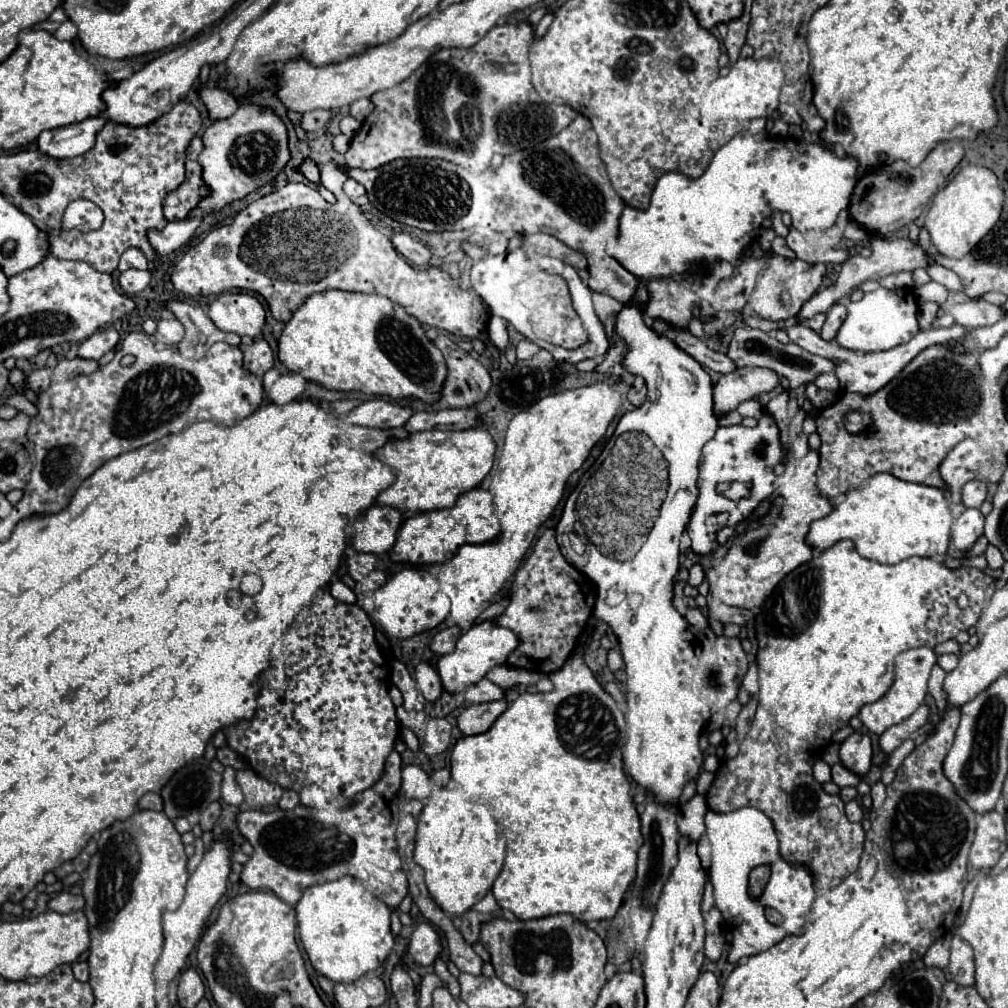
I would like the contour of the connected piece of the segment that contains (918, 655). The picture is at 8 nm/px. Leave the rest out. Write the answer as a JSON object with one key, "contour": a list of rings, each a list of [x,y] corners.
{"contour":[[[914,648],[914,650],[906,650],[902,654],[896,656],[896,678],[894,678],[894,684],[890,686],[890,690],[874,704],[866,704],[858,718],[862,720],[862,724],[874,732],[874,734],[882,734],[884,730],[888,730],[890,726],[894,724],[900,724],[902,720],[906,720],[926,698],[926,692],[928,692],[928,678],[930,678],[930,672],[936,664],[936,654],[934,650],[930,648]]]}

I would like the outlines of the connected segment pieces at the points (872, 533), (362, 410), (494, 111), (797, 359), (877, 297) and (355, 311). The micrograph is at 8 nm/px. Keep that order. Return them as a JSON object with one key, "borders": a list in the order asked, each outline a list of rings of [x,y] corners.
{"borders":[[[[876,474],[876,476],[868,478],[862,486],[848,492],[846,500],[842,504],[838,504],[828,516],[812,522],[806,540],[816,550],[826,550],[840,540],[852,540],[856,544],[856,550],[860,556],[864,556],[868,560],[876,560],[880,564],[898,564],[910,556],[926,556],[926,558],[942,560],[950,546],[952,524],[954,524],[954,516],[950,512],[948,500],[940,488],[904,482],[900,478],[894,478],[892,474]]],[[[370,398],[354,408],[344,422],[368,428],[396,428],[404,426],[412,414],[414,410],[410,406],[398,406],[394,402],[386,402],[384,398]]],[[[516,22],[516,24],[502,24],[502,26],[494,26],[478,44],[474,44],[472,48],[442,48],[440,52],[434,52],[412,76],[408,76],[404,82],[400,82],[398,86],[394,88],[388,88],[388,90],[382,90],[382,92],[376,92],[372,94],[372,104],[374,104],[374,110],[372,114],[362,122],[362,128],[358,130],[358,134],[352,138],[350,142],[350,148],[346,150],[346,164],[352,166],[352,168],[362,168],[362,170],[372,170],[372,168],[378,168],[382,164],[388,164],[396,158],[442,158],[442,160],[448,160],[448,162],[454,162],[466,170],[472,170],[472,172],[484,172],[488,166],[490,166],[490,160],[492,156],[498,152],[502,156],[506,154],[512,154],[512,152],[518,152],[518,150],[524,150],[524,148],[530,148],[530,146],[536,146],[556,134],[560,134],[574,118],[576,118],[576,112],[570,108],[570,106],[556,106],[556,104],[546,104],[544,100],[540,100],[540,96],[536,94],[536,90],[532,88],[532,82],[530,82],[530,60],[528,60],[528,48],[530,44],[534,42],[534,26],[530,22]]],[[[736,328],[732,342],[728,346],[728,358],[736,364],[736,366],[766,366],[772,368],[774,372],[778,372],[780,376],[786,376],[790,380],[792,389],[814,382],[820,374],[824,372],[832,372],[834,364],[826,358],[820,358],[816,354],[810,354],[806,350],[802,350],[796,344],[780,344],[776,338],[772,338],[772,334],[766,334],[762,330],[752,330],[752,328]]],[[[878,288],[876,292],[864,294],[860,302],[848,304],[848,316],[840,326],[836,340],[842,348],[848,348],[848,350],[876,352],[876,350],[888,350],[898,344],[904,344],[912,340],[918,332],[920,332],[920,326],[918,326],[916,296],[906,292],[906,298],[902,298],[894,290]]],[[[326,290],[308,296],[308,300],[284,324],[278,338],[278,360],[290,370],[310,382],[322,384],[330,390],[364,392],[390,398],[420,398],[424,402],[438,400],[440,384],[446,376],[442,352],[424,334],[420,322],[406,314],[406,310],[380,294]]]]}

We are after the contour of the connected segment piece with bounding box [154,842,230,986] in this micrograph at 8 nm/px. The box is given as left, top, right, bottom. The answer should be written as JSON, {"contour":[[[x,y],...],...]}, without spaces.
{"contour":[[[216,842],[204,854],[202,864],[190,876],[188,888],[186,888],[186,896],[184,896],[184,902],[180,904],[180,908],[174,910],[174,912],[166,912],[164,918],[162,918],[162,924],[164,924],[164,950],[162,950],[162,956],[160,956],[158,964],[156,964],[156,968],[154,968],[158,986],[168,986],[170,980],[182,970],[190,950],[194,948],[196,940],[200,939],[206,918],[210,916],[212,908],[216,906],[216,902],[226,892],[228,874],[230,874],[230,850],[228,850],[228,844]]]}

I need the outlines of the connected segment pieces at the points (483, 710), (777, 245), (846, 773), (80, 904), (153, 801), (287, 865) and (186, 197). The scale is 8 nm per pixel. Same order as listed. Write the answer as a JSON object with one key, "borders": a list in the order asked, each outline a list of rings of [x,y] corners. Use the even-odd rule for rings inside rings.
{"borders":[[[[506,700],[488,702],[488,704],[472,704],[458,716],[458,728],[464,736],[476,736],[490,730],[490,726],[498,720],[498,716],[506,710]]],[[[774,238],[774,242],[772,242],[772,250],[776,252],[776,254],[780,254],[780,256],[784,256],[784,258],[792,258],[792,260],[796,260],[796,254],[794,254],[794,250],[790,250],[788,248],[788,244],[786,244],[786,240],[784,238]]],[[[834,764],[832,766],[832,782],[836,782],[840,788],[844,788],[844,786],[858,786],[860,776],[854,774],[852,770],[844,768],[842,764]]],[[[60,892],[56,898],[52,898],[48,902],[48,908],[60,914],[68,914],[68,912],[78,912],[84,908],[84,896],[74,896],[68,892]]],[[[148,792],[148,794],[144,794],[144,796],[140,798],[138,808],[140,808],[140,810],[156,810],[156,812],[160,812],[160,810],[162,810],[162,800],[160,800],[158,794]]],[[[394,750],[386,758],[382,778],[358,792],[354,798],[340,802],[340,806],[332,810],[314,810],[296,806],[292,810],[272,808],[272,810],[246,810],[238,814],[238,830],[252,844],[254,852],[250,860],[244,864],[240,880],[254,890],[272,890],[278,898],[288,904],[296,904],[302,892],[308,886],[324,884],[330,880],[338,880],[342,876],[354,876],[362,880],[362,884],[380,900],[384,900],[390,908],[398,908],[404,896],[408,894],[406,874],[400,872],[400,856],[396,844],[396,824],[392,810],[388,806],[386,794],[396,796],[402,786],[402,760]],[[366,866],[378,866],[394,874],[392,884],[378,882]]],[[[194,136],[186,150],[186,180],[170,192],[164,200],[164,216],[168,222],[186,220],[186,216],[198,208],[198,204],[210,196],[210,188],[202,178],[202,166],[198,162],[200,152],[204,150],[204,142],[200,136]]]]}

